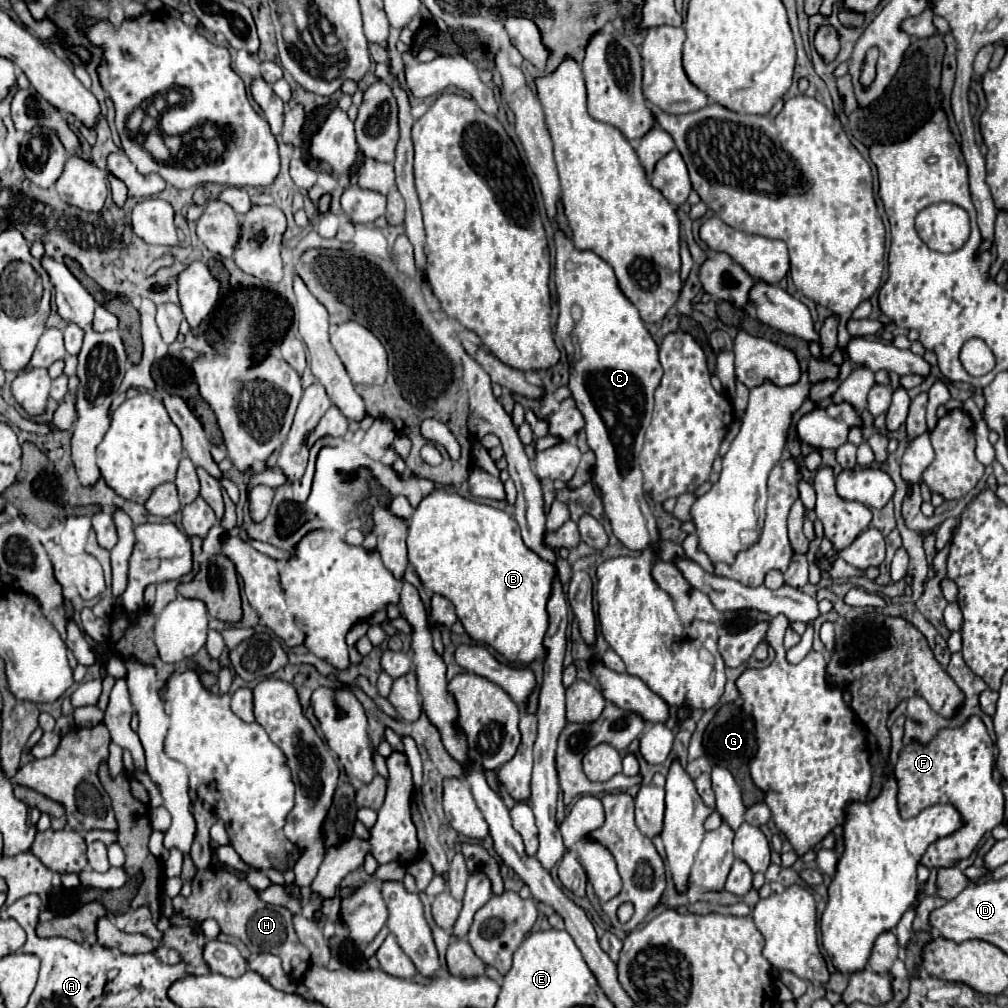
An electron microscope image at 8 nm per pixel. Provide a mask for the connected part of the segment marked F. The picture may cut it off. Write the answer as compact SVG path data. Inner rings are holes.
M968 717L962 727L940 729L928 743L908 743L900 753L894 773L900 787L898 807L904 819L916 817L922 809L938 803L948 803L960 813L962 827L926 849L920 863L928 869L954 867L958 861L968 859L984 833L1002 823L1004 795L1000 783L994 779L994 741L980 717Z

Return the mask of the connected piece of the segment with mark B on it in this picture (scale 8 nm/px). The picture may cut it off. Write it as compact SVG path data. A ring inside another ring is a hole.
M432 491L410 519L408 559L428 591L452 601L474 641L494 647L510 663L544 659L546 605L558 569L524 545L514 517L460 495Z

